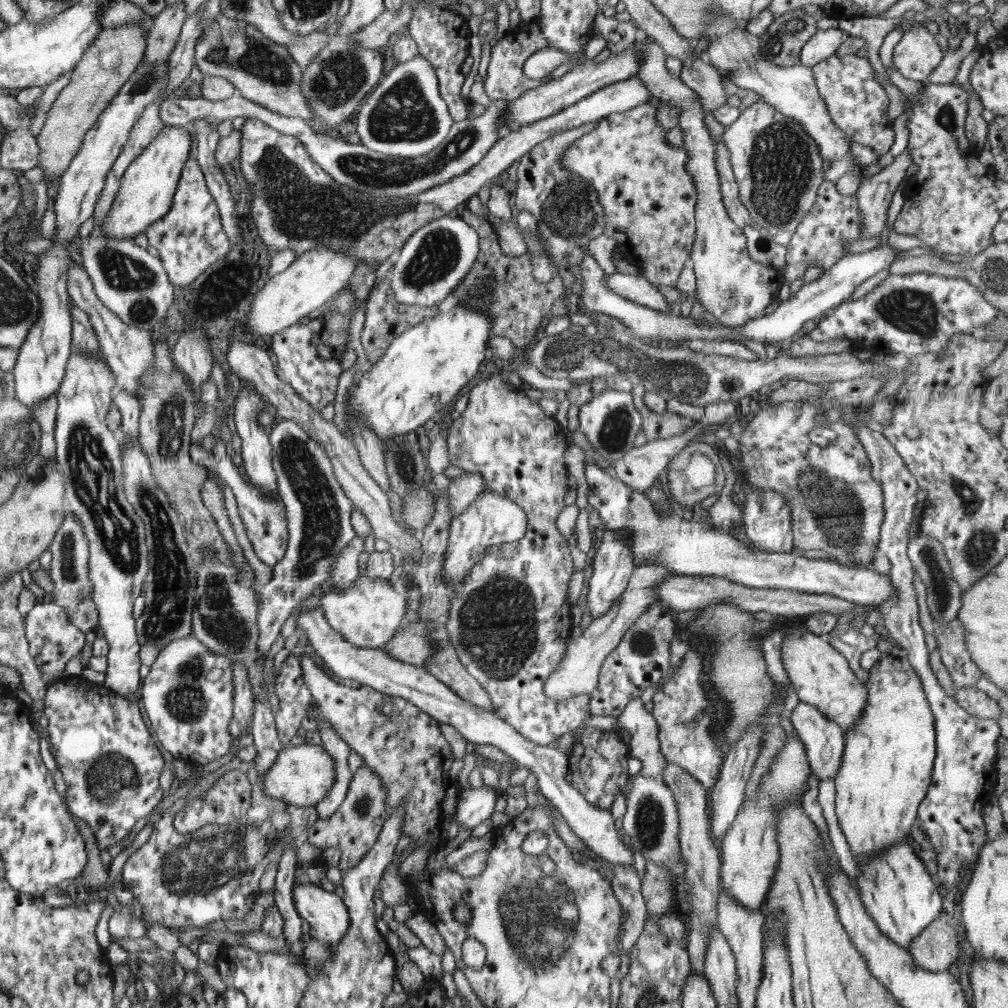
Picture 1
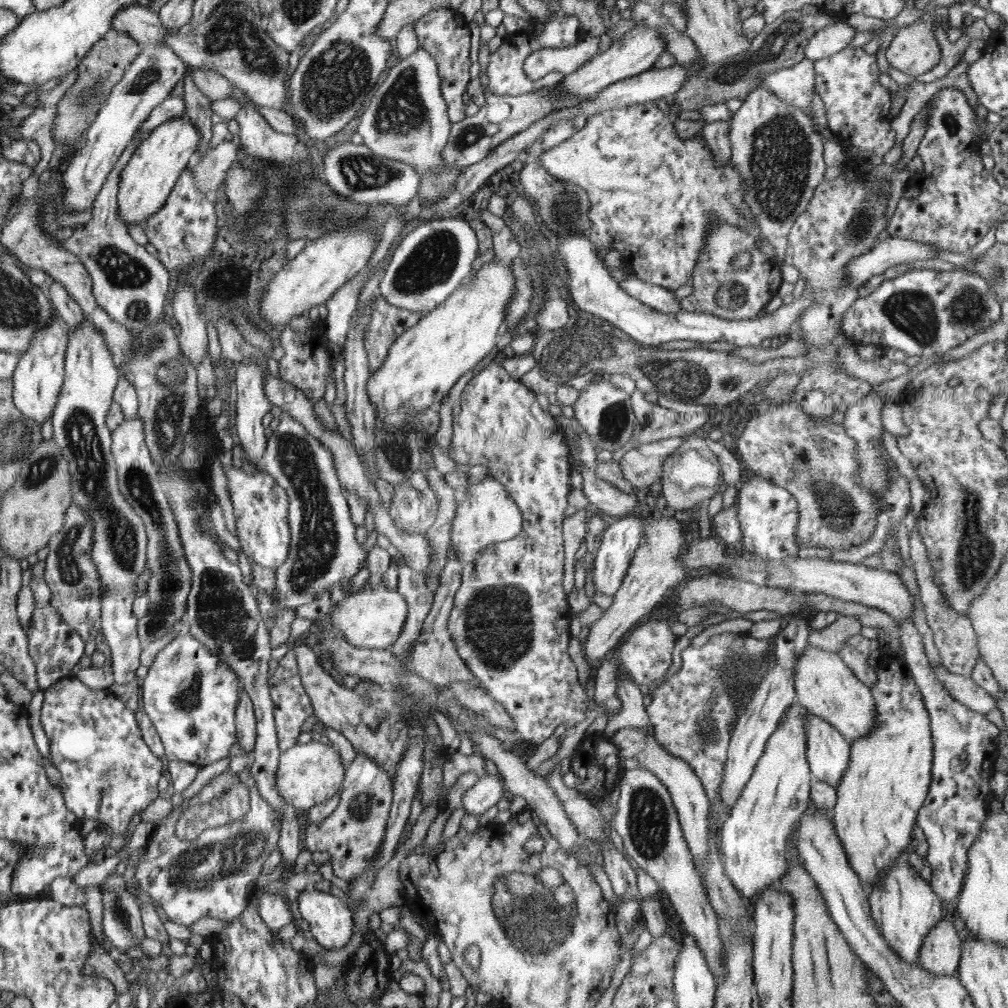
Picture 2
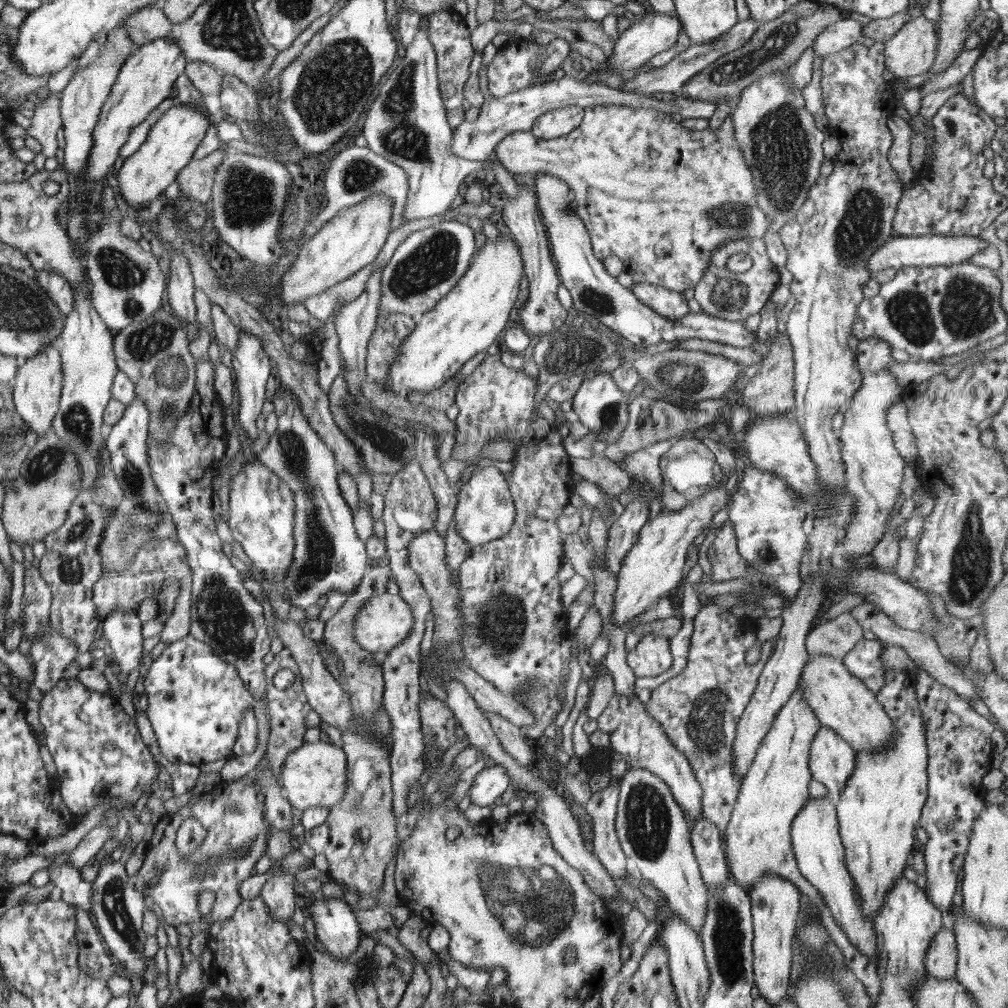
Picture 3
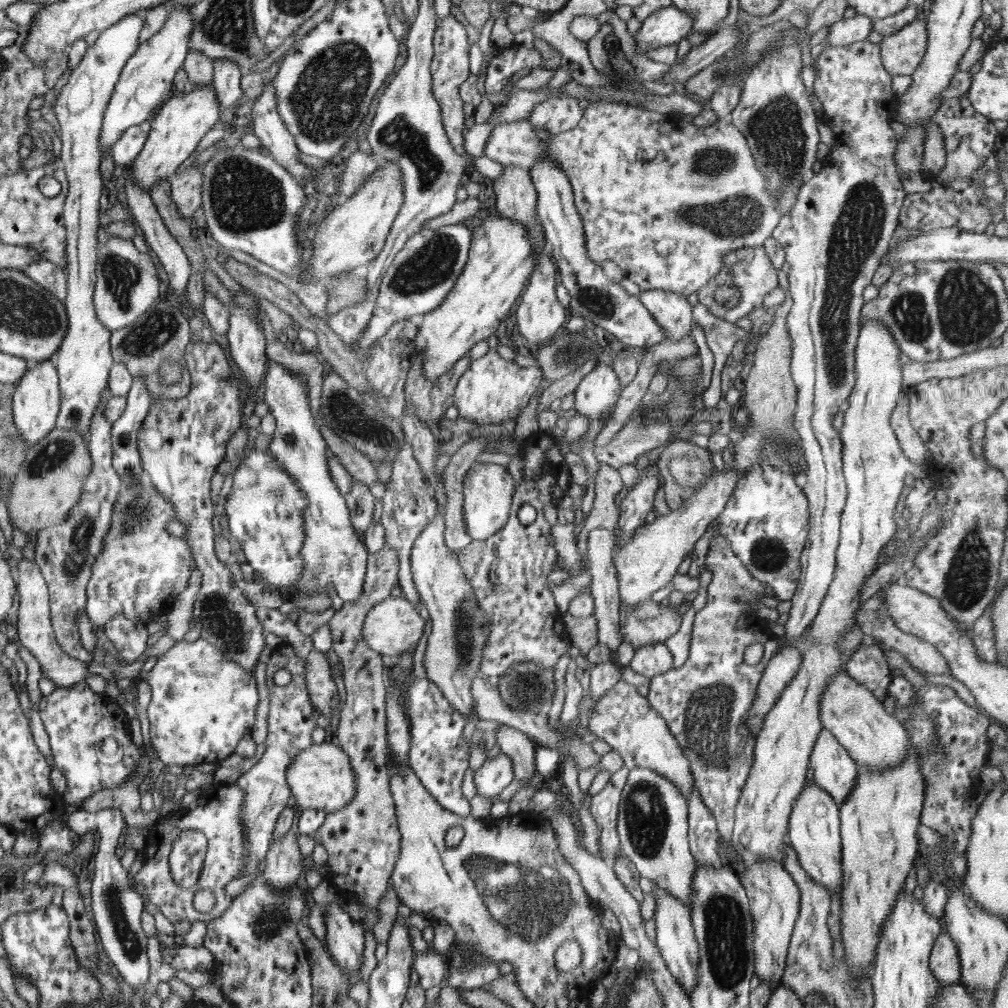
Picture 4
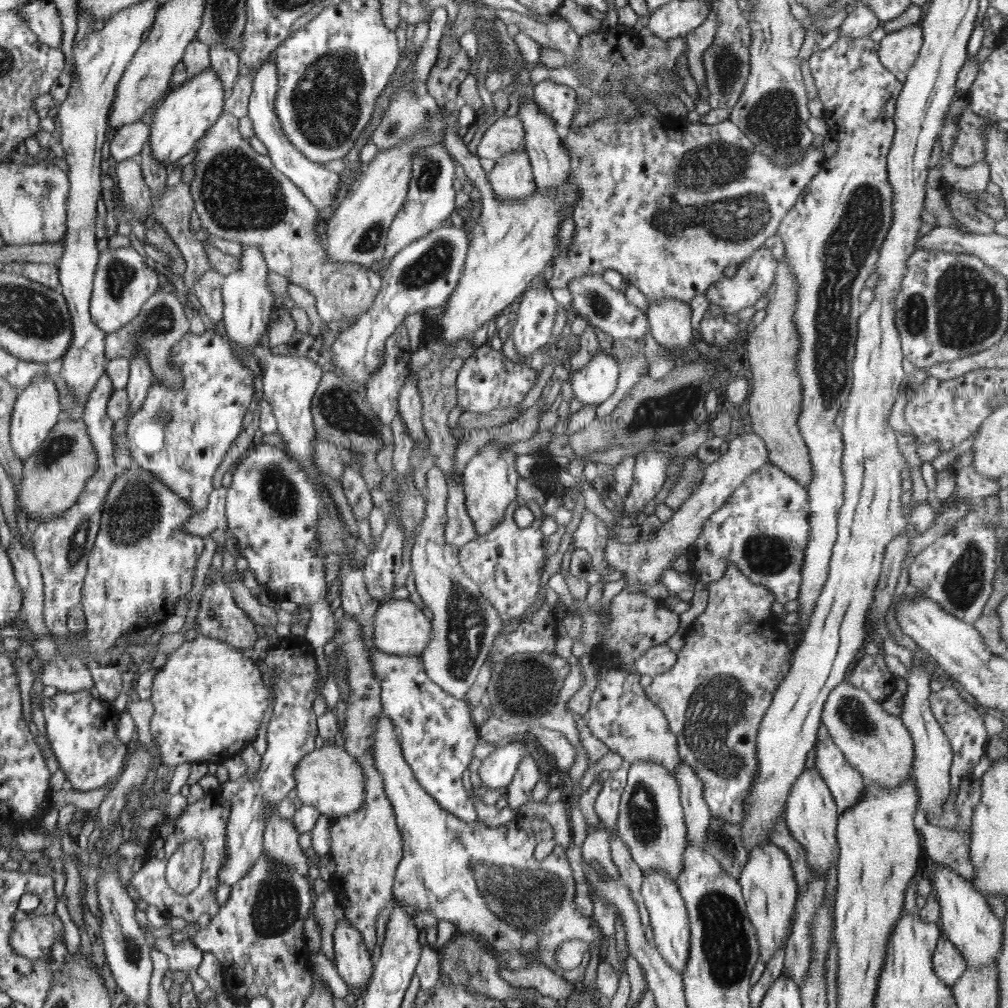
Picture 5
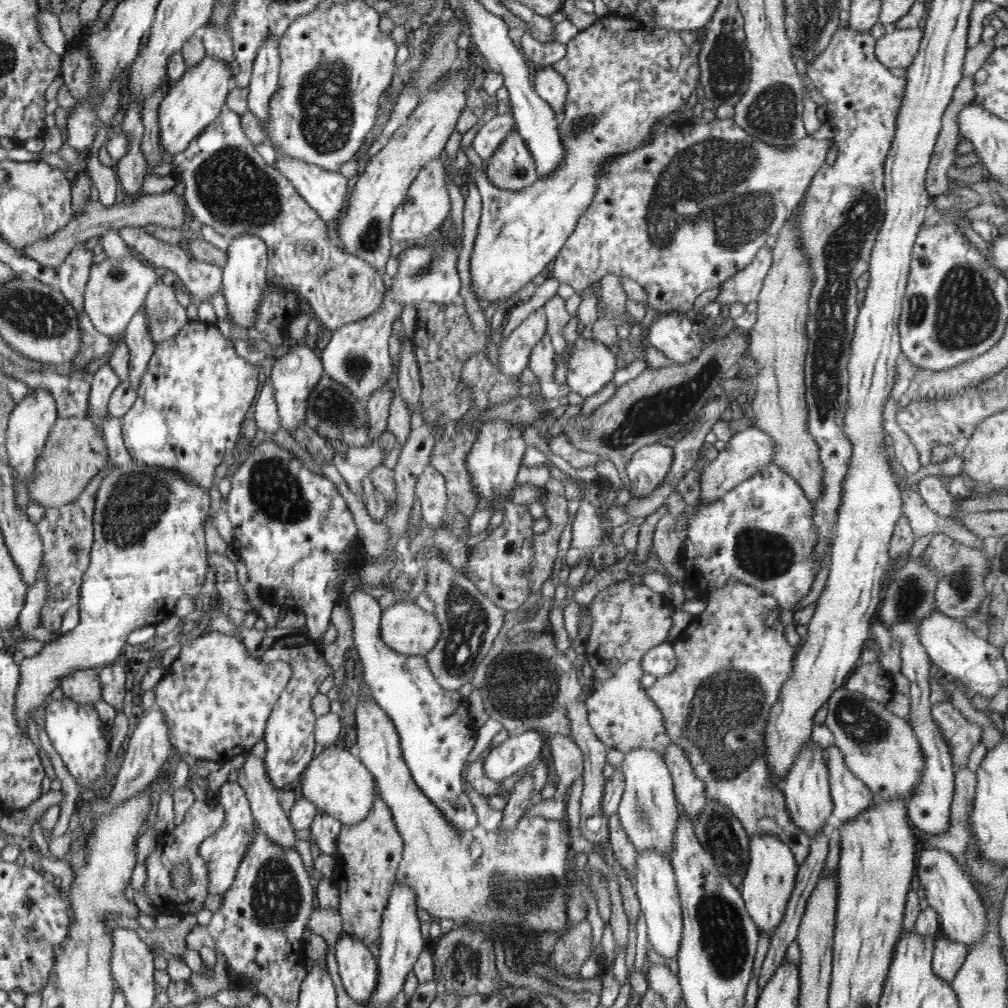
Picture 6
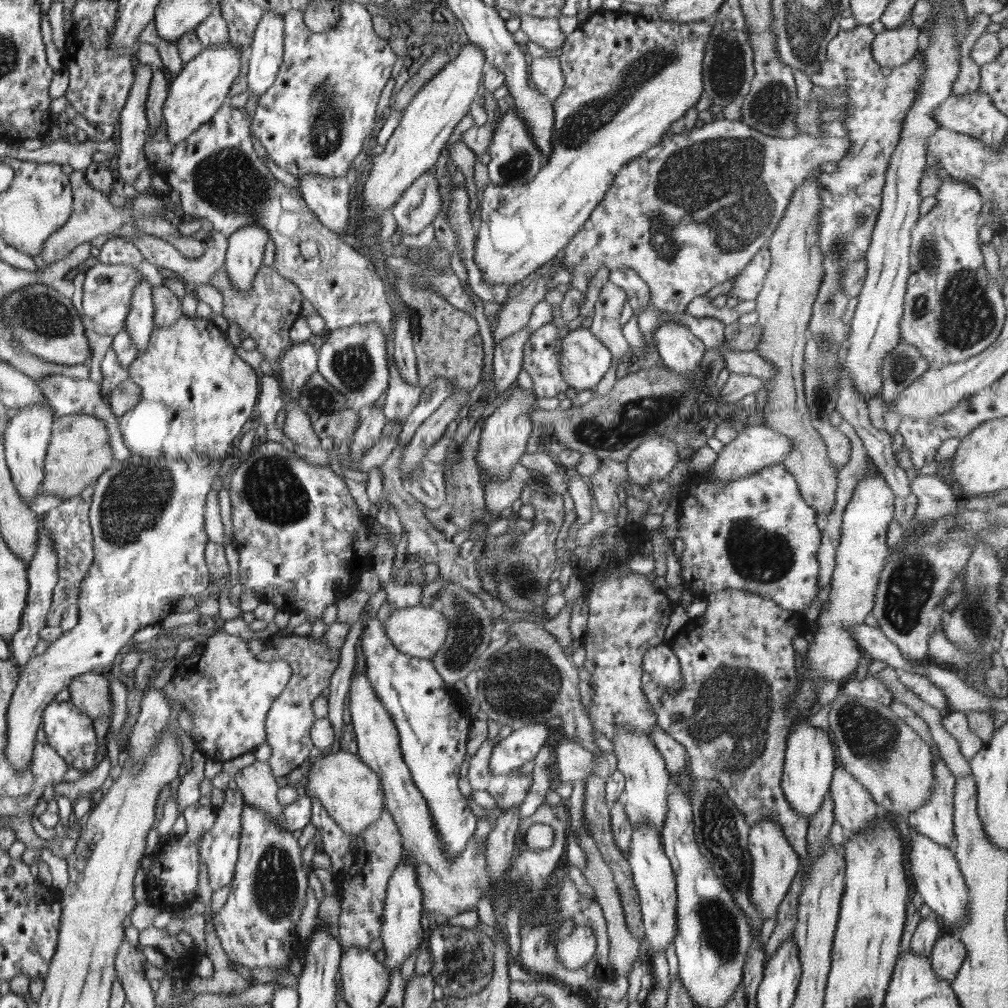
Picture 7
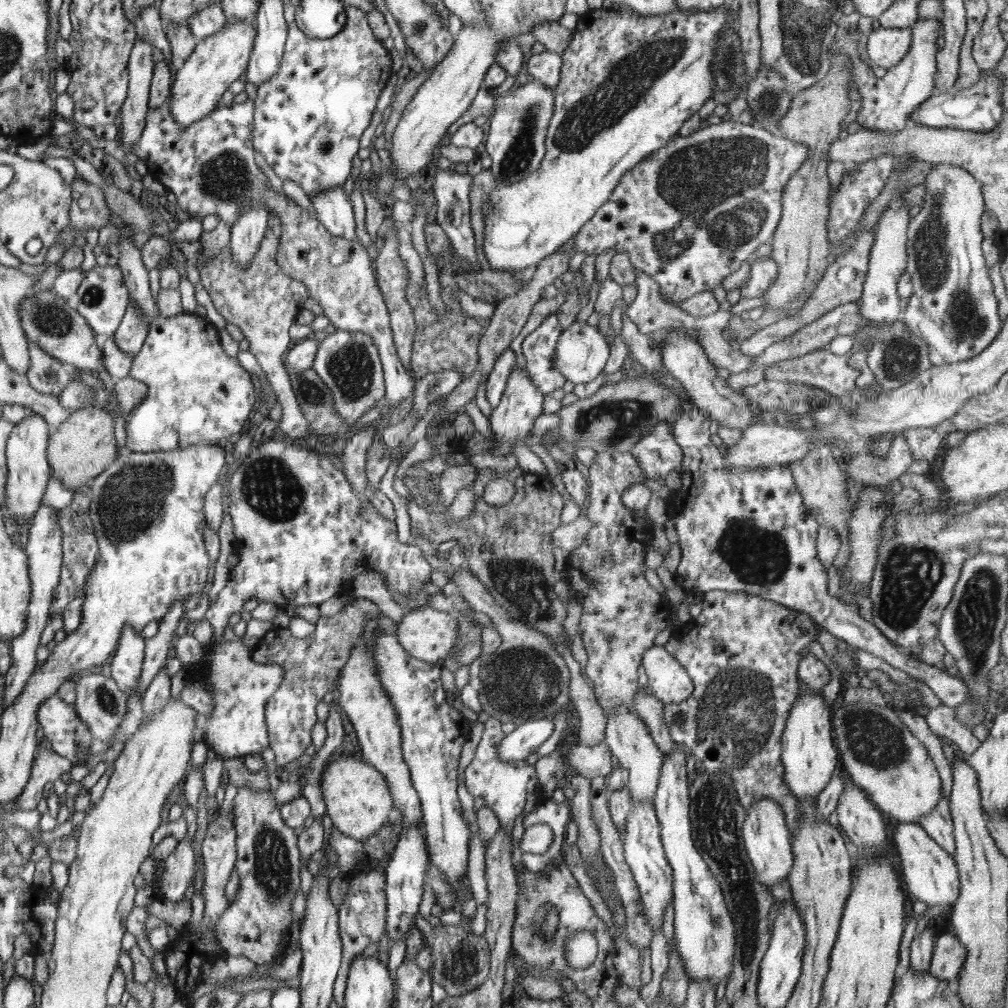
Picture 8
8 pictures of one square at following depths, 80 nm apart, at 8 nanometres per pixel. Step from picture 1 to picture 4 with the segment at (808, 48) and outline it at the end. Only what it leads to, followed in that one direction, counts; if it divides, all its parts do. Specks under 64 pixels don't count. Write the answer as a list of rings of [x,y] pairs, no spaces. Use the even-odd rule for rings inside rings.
[[[851,12],[850,14],[847,14],[838,22],[835,22],[830,26],[829,33],[825,39],[828,41],[826,48],[832,48],[832,46],[846,46],[856,41],[864,41],[873,31],[873,21],[874,20],[868,15],[862,13]]]

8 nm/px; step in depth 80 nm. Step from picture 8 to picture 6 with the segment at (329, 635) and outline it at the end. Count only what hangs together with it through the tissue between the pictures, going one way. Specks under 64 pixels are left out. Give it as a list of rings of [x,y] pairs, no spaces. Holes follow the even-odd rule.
[[[298,633],[288,634],[285,637],[276,639],[267,651],[262,654],[267,661],[284,661],[292,666],[293,674],[288,686],[282,691],[277,704],[270,715],[264,742],[266,743],[266,756],[264,766],[266,774],[270,778],[272,786],[279,793],[288,790],[288,784],[296,782],[302,772],[312,761],[314,754],[314,722],[316,715],[313,713],[311,702],[319,693],[320,684],[332,674],[332,667],[326,666],[322,654],[316,646],[308,644],[306,638],[298,638]]]

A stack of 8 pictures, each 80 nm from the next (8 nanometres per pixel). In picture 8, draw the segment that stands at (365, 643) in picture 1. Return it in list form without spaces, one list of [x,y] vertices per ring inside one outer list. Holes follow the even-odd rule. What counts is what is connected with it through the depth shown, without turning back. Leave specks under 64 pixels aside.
[[[426,605],[416,610],[403,611],[400,618],[395,620],[398,623],[397,636],[398,642],[408,655],[430,663],[437,663],[444,660],[458,642],[459,624],[456,617],[451,613],[438,611]]]

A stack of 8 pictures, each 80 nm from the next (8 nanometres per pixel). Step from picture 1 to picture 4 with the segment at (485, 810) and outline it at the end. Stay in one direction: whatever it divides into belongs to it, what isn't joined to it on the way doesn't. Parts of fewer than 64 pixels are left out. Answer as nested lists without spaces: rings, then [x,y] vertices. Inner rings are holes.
[[[500,751],[493,752],[474,774],[477,794],[497,800],[499,794],[513,780],[512,760]]]

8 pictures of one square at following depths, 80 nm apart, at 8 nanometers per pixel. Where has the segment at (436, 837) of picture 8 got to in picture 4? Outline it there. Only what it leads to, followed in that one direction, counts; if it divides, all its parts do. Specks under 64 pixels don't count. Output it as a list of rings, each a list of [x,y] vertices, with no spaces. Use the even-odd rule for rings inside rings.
[[[269,358],[268,372],[264,382],[264,400],[269,407],[269,413],[274,415],[276,421],[275,432],[272,434],[272,442],[268,452],[290,473],[299,484],[307,499],[308,506],[305,508],[305,544],[301,550],[301,557],[305,561],[305,570],[295,583],[295,588],[300,593],[314,595],[324,592],[327,584],[332,582],[336,594],[344,602],[358,600],[362,594],[365,572],[368,568],[369,553],[364,550],[364,545],[359,537],[354,534],[350,524],[350,514],[344,498],[340,496],[340,489],[334,486],[329,468],[328,443],[321,435],[321,429],[317,425],[316,417],[309,406],[309,388],[302,377],[289,371],[284,365]],[[413,678],[411,683],[407,684],[405,696],[407,696],[407,715],[410,721],[410,767],[416,777],[423,784],[426,791],[444,808],[453,814],[462,817],[471,817],[470,802],[464,798],[462,793],[462,783],[466,770],[469,766],[469,754],[471,743],[462,743],[462,734],[464,734],[464,725],[467,723],[467,718],[464,713],[456,710],[453,704],[443,695],[443,692],[428,678],[418,680]]]

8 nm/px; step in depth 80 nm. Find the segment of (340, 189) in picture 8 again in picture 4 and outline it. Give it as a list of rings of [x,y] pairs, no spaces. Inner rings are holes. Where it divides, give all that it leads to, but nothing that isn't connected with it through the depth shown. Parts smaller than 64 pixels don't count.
[[[272,76],[256,97],[250,116],[253,134],[260,139],[261,144],[278,164],[284,165],[294,177],[304,182],[317,178],[312,174],[312,168],[300,161],[300,151],[294,137],[286,130],[280,118]]]

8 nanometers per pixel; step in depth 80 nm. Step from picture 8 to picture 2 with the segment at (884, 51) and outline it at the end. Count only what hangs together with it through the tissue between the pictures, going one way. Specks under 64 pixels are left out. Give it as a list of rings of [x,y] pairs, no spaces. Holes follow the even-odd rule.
[[[928,17],[899,28],[886,50],[890,66],[915,77],[932,70],[941,59],[941,49],[934,31]]]

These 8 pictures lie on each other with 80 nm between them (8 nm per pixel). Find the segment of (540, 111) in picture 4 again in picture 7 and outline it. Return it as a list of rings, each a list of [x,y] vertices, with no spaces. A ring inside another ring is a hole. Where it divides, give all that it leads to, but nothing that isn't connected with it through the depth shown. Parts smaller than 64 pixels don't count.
[[[542,56],[532,60],[530,78],[536,84],[536,91],[554,102],[562,92],[564,75],[558,57]]]

